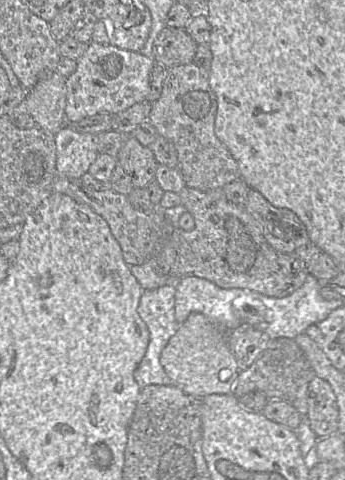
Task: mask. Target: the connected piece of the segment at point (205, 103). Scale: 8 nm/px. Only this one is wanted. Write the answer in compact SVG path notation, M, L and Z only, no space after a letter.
M193 63L166 69L161 96L152 103L148 119L158 135L174 145L187 187L201 191L222 189L241 177L237 162L215 135L216 112L217 99L210 88L209 70Z

